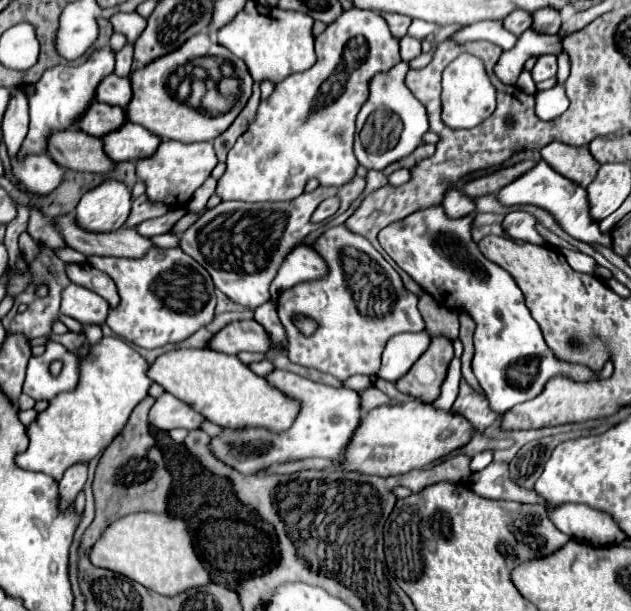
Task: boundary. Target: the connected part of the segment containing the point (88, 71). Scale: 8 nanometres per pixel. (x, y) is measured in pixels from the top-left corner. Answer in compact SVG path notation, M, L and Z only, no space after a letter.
M101 48L89 56L89 60L81 66L53 66L49 68L41 80L35 84L35 94L29 96L29 130L17 154L19 160L33 154L47 154L49 136L55 132L71 130L81 120L81 116L89 110L95 100L95 90L101 80L113 74L115 54L109 48Z

